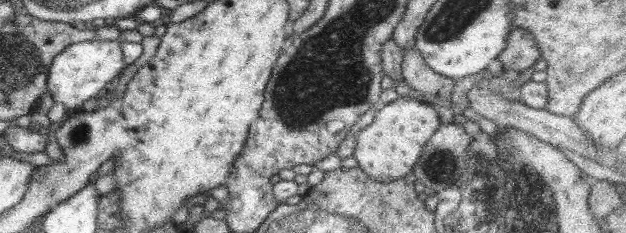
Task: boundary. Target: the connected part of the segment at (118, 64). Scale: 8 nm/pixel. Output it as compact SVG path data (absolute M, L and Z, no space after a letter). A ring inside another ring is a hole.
M120 39L114 41L82 41L68 45L61 53L53 57L46 76L46 91L56 103L62 103L64 109L87 108L98 95L98 91L108 81L115 81L125 66L122 62Z

